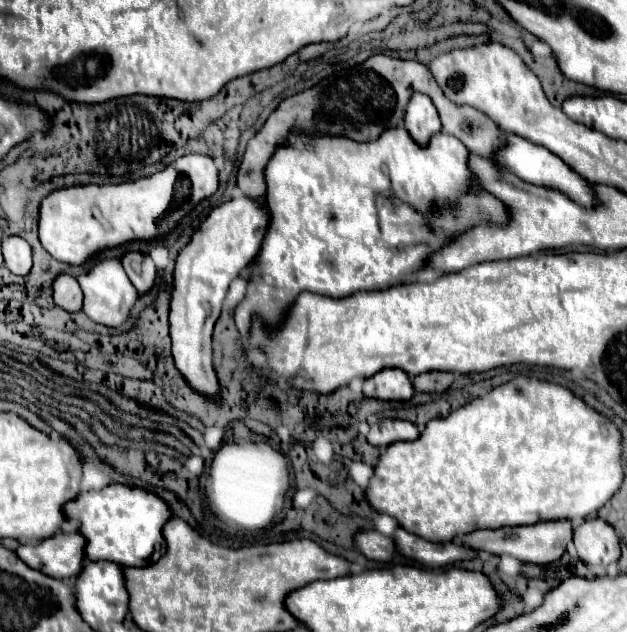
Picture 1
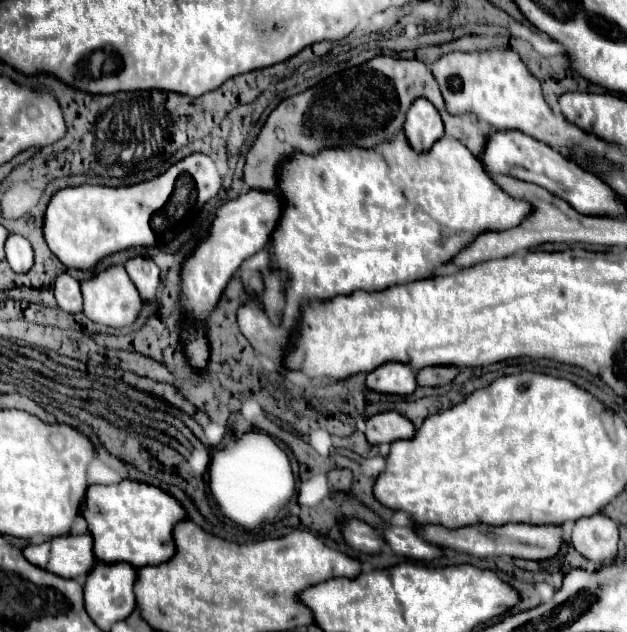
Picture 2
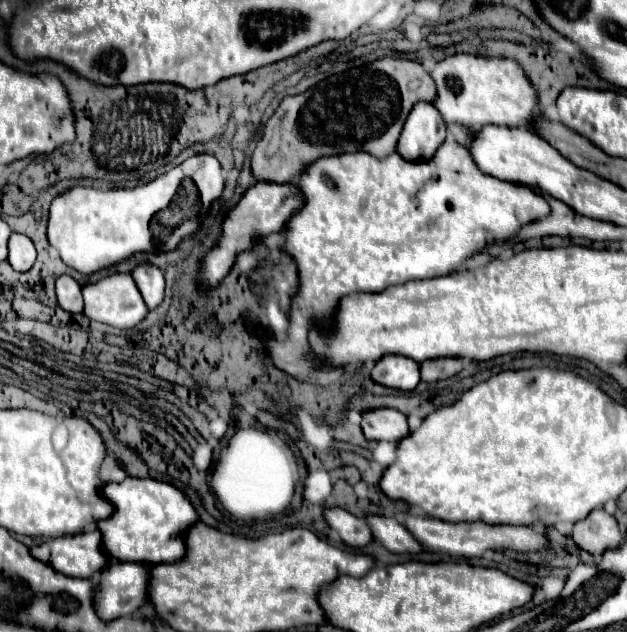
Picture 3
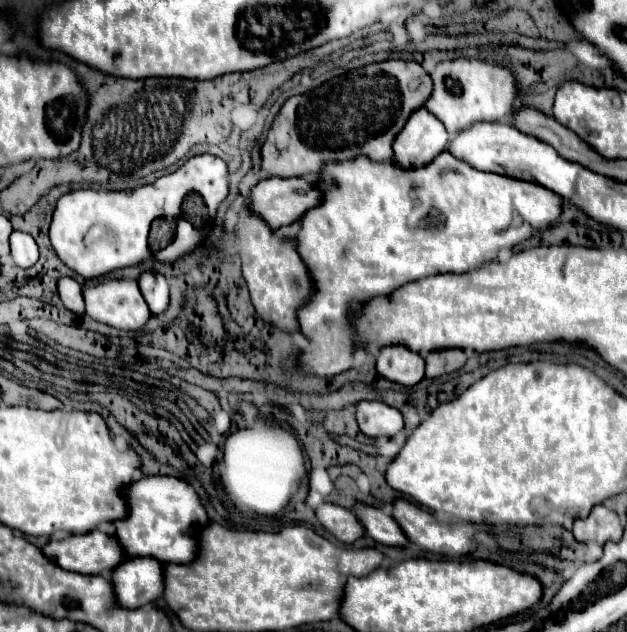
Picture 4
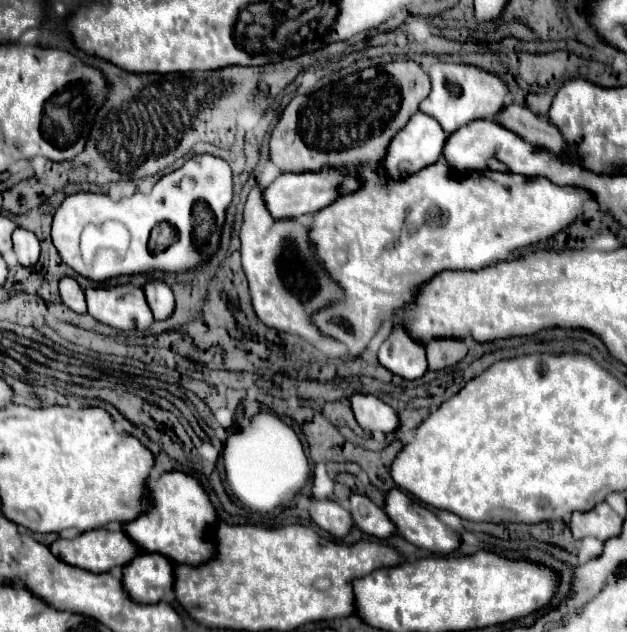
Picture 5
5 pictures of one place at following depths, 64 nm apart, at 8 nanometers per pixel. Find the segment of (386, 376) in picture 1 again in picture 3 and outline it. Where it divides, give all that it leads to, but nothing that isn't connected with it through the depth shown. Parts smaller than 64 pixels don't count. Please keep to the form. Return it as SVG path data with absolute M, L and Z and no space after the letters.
M388 354L374 364L370 376L374 382L390 388L414 390L414 386L420 382L420 364L400 354Z

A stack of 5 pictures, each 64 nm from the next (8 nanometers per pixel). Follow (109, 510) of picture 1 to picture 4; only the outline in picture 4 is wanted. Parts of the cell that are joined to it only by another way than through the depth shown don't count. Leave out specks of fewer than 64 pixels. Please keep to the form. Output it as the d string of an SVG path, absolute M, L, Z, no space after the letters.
M142 476L126 488L128 518L116 520L116 536L128 558L152 556L162 564L188 564L196 558L196 530L208 524L206 510L190 482L176 476Z

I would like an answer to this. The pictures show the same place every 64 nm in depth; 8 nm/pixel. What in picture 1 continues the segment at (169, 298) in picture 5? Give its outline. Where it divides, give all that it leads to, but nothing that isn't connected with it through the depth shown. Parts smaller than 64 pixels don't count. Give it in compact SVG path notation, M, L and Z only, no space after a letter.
M130 252L122 258L122 266L140 296L148 294L156 284L156 266L148 254Z

